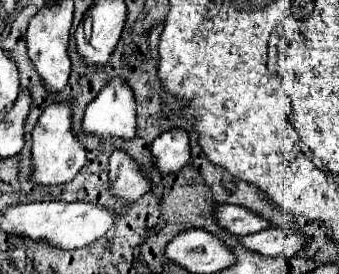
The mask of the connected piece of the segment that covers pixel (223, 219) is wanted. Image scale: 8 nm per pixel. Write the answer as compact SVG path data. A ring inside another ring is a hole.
M217 205L215 207L215 221L223 231L237 235L237 237L251 235L255 231L269 227L269 223L265 219L253 215L251 211L239 207L239 205Z

